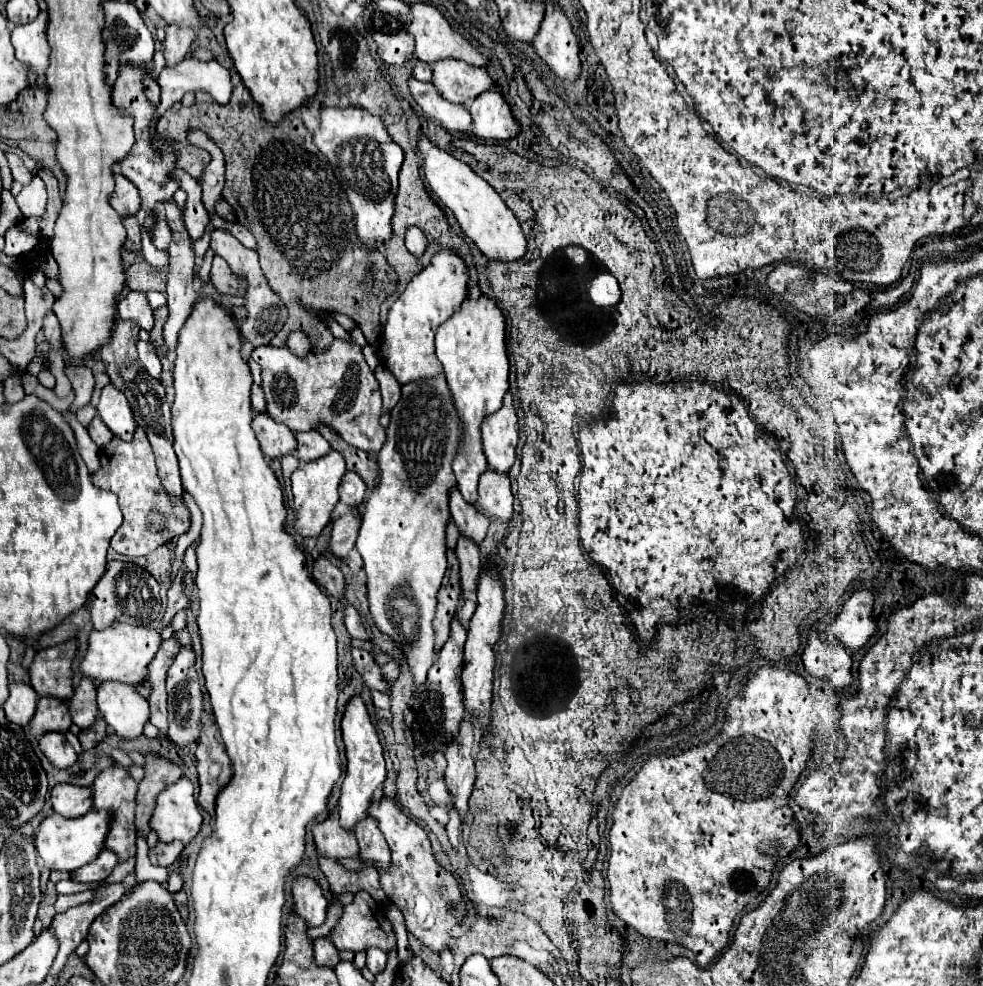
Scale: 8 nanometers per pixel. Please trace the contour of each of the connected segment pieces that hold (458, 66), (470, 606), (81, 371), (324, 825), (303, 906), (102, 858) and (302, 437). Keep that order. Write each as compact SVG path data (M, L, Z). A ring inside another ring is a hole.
M444 59L432 65L436 89L452 103L470 105L480 93L488 91L494 81L484 67L474 67L458 59Z
M470 599L464 601L464 605L458 609L458 619L460 619L460 623L462 623L464 627L468 627L468 621L470 621L470 617L472 617L474 609L476 609L476 603L470 601Z
M87 365L75 368L66 366L64 372L75 391L75 399L70 406L70 411L75 413L90 403L95 384L94 374Z
M336 809L324 821L314 823L312 833L318 845L318 853L328 855L330 859L358 855L358 841L354 833L346 833L346 829L340 827Z
M296 877L292 883L292 897L294 897L294 911L310 925L318 927L326 919L328 901L320 885L310 877Z
M106 849L106 851L102 851L98 855L96 861L92 861L92 863L80 867L78 871L74 871L74 877L76 877L78 883L102 881L102 879L106 879L112 873L112 869L116 867L116 863L118 863L118 855Z
M314 429L296 433L296 439L298 439L298 457L302 461L318 459L318 457L322 457L322 455L326 455L330 451L328 441Z

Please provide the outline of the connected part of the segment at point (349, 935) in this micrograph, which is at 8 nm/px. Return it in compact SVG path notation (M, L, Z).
M358 891L354 901L344 907L344 913L342 913L338 925L332 929L330 939L338 951L364 951L368 947L378 947L382 951L390 951L396 945L394 929L392 929L390 921L386 919L386 915L382 913L382 905L376 903L366 891Z

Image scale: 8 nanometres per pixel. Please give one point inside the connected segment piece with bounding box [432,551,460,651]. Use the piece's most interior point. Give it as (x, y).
(449, 595)

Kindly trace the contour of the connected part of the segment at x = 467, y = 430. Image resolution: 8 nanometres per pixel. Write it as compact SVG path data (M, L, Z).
M480 295L478 299L466 297L462 301L462 307L458 309L458 313L454 313L454 317L450 317L436 333L436 355L444 367L444 375L446 381L450 385L458 415L462 419L462 445L458 449L458 455L452 463L456 481L458 481L458 491L462 493L462 497L468 503L476 503L478 501L478 479L480 475L486 471L488 463L482 451L482 439L480 439L480 423L486 415L498 411L502 407L502 397L508 391L508 371L510 371L510 363L508 363L508 353L506 353L506 321L504 315L500 311L500 307L496 305L494 299Z

